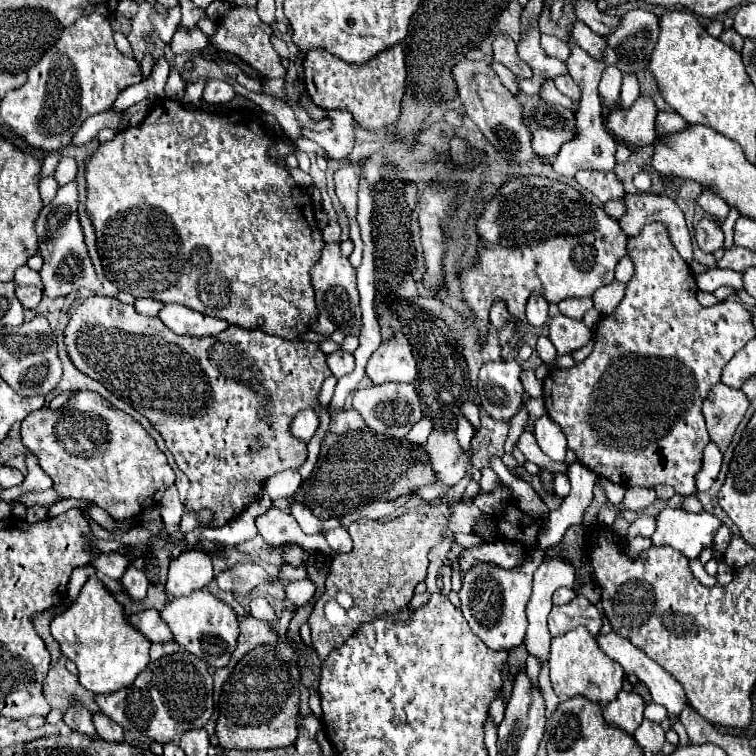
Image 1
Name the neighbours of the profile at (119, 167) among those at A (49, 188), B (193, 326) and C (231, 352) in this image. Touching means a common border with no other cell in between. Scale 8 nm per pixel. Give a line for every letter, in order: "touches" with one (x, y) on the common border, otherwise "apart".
A: apart
B: touches (198, 311)
C: touches (264, 333)

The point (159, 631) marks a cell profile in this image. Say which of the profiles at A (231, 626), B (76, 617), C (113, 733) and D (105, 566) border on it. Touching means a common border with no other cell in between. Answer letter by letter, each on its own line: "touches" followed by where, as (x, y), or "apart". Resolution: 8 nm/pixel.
A: touches (167, 625)
B: touches (139, 630)
C: apart
D: apart

